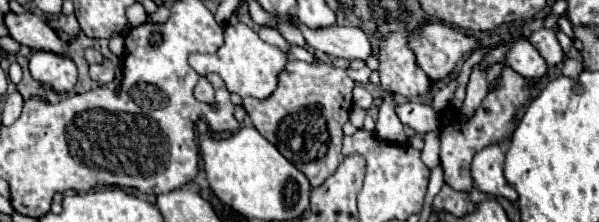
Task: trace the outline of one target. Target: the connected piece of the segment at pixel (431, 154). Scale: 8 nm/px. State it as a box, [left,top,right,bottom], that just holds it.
[421,132,440,170]

